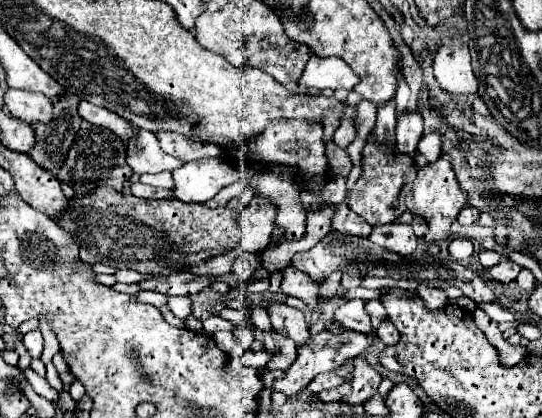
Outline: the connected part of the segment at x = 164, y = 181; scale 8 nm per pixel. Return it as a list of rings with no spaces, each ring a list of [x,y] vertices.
[[[169,171],[155,173],[155,175],[141,175],[139,181],[143,181],[145,185],[155,185],[155,187],[165,187],[165,189],[173,187],[173,179],[171,179]]]

